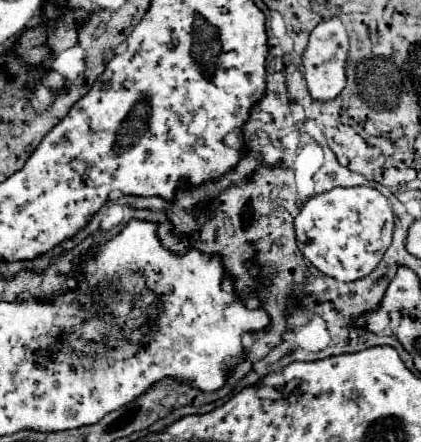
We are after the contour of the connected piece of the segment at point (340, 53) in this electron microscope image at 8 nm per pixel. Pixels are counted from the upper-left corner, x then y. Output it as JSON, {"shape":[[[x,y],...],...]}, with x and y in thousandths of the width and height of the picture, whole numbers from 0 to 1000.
{"shape":[[[803,38],[760,48],[739,72],[717,127],[722,174],[732,206],[746,229],[798,224],[822,197],[822,138],[827,138],[827,79]]]}

